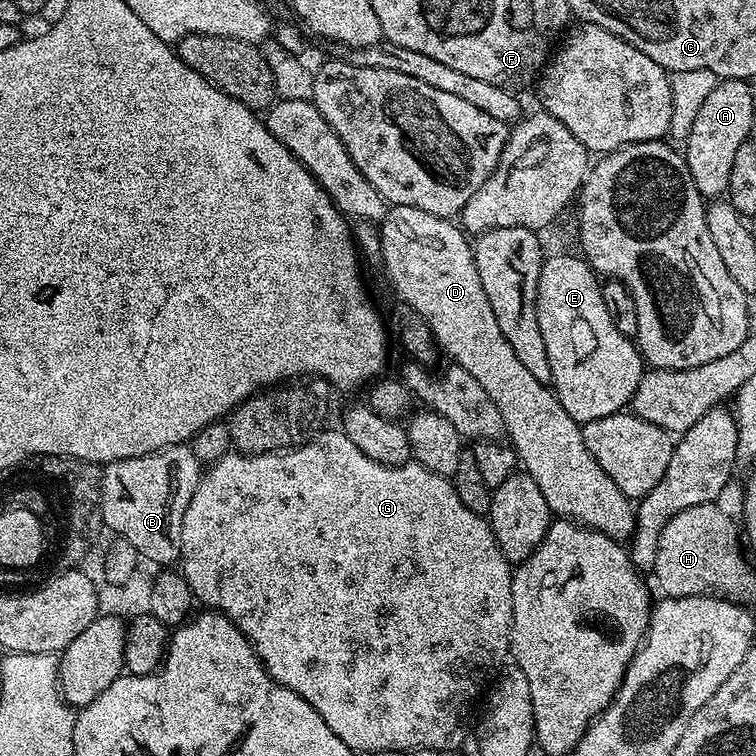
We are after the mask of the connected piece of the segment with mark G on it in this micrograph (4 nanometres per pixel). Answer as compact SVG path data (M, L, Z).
M336 430L336 432L328 431L321 431L313 436L312 439L287 450L259 453L257 456L229 454L226 458L218 461L217 464L211 465L201 475L198 486L194 490L194 498L190 498L190 506L186 506L186 514L182 518L182 538L180 539L180 559L178 561L179 571L186 578L193 597L199 603L201 600L204 603L201 605L205 609L221 612L223 616L230 618L236 623L238 630L242 630L242 634L252 643L258 658L264 663L264 669L274 678L274 682L294 690L294 694L298 694L302 698L306 698L306 702L310 702L310 706L314 706L314 710L318 710L322 722L326 722L326 726L330 726L330 730L334 730L334 734L338 734L338 738L342 738L342 742L346 742L346 746L350 746L353 753L372 751L375 754L382 754L386 750L429 748L430 750L438 750L441 754L448 754L451 748L456 748L463 742L464 735L468 732L467 726L464 725L468 720L468 711L471 710L472 703L479 698L480 691L482 691L481 696L485 691L486 685L493 675L492 667L500 663L500 665L503 665L505 663L503 660L507 661L509 659L510 641L512 638L513 565L509 564L508 559L502 554L502 550L492 533L492 525L488 523L483 515L475 513L474 510L468 510L462 504L462 500L455 493L453 481L449 477L434 474L430 470L426 470L426 466L415 462L400 464L396 468L386 466L382 462L374 462L374 458L366 458L366 454L362 454L362 450L358 450L358 446L354 446L354 442L350 442L350 438L346 438L346 434L342 430Z

